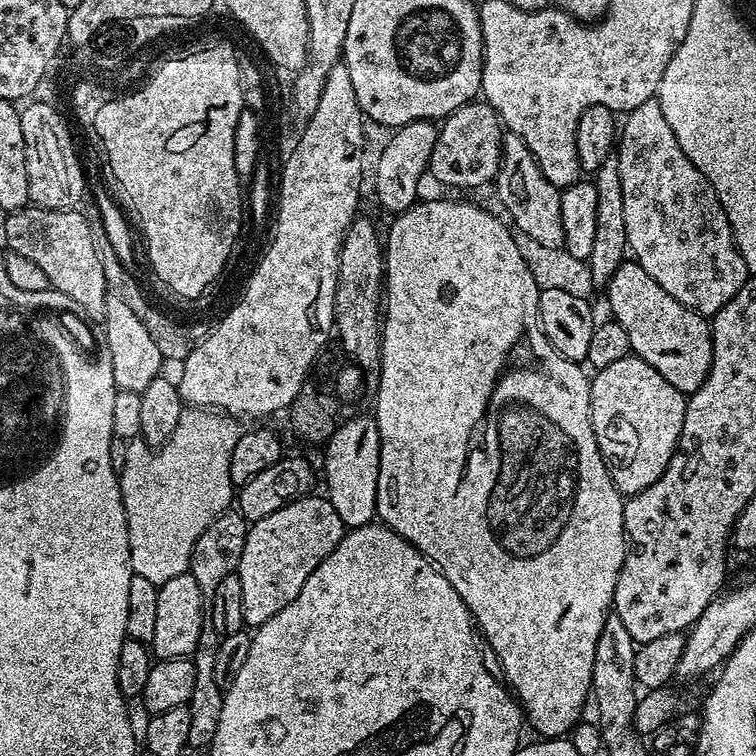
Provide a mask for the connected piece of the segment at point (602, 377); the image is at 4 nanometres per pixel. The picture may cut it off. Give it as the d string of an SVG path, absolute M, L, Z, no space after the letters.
M631 354L611 366L599 369L595 375L590 380L590 406L598 450L616 489L625 497L636 496L648 486L654 486L658 478L662 478L670 458L676 453L676 443L682 434L682 422L686 418L688 405L685 393L670 386L670 382L666 382L666 378L662 378L662 374L658 374L650 362Z

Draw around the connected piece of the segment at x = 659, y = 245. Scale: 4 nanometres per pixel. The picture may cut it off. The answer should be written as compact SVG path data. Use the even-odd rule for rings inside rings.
M653 98L642 102L642 106L638 106L623 117L622 127L618 132L618 151L615 153L615 157L618 162L618 174L622 174L622 215L626 217L626 238L631 255L636 263L642 266L642 270L646 270L646 274L650 274L650 278L654 278L654 282L658 282L658 286L662 286L662 290L666 290L666 294L678 298L678 302L682 302L682 306L690 306L690 310L700 313L705 318L714 317L716 312L722 310L738 294L739 288L749 280L750 273L734 242L734 234L730 230L726 210L722 210L722 202L718 202L718 194L714 194L714 186L710 186L710 182L706 182L702 170L698 170L698 166L694 166L694 162L690 162L690 158L686 158L686 154L682 154L682 146L678 146L678 138L674 138L674 130L670 130L670 125L666 122L666 114L662 114L659 99Z

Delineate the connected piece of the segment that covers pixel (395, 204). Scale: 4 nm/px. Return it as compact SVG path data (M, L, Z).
M431 120L410 122L395 129L384 144L376 160L376 200L391 214L399 214L417 203L420 179L428 172L430 154L434 154L434 142L440 133L439 127Z

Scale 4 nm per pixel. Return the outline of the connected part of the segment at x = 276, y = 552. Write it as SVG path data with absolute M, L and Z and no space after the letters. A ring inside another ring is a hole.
M323 495L303 496L301 500L274 510L267 518L255 521L246 534L238 575L242 582L242 614L244 623L255 630L262 622L270 622L278 610L290 606L298 598L306 578L318 570L334 546L343 538L346 529L338 510Z

